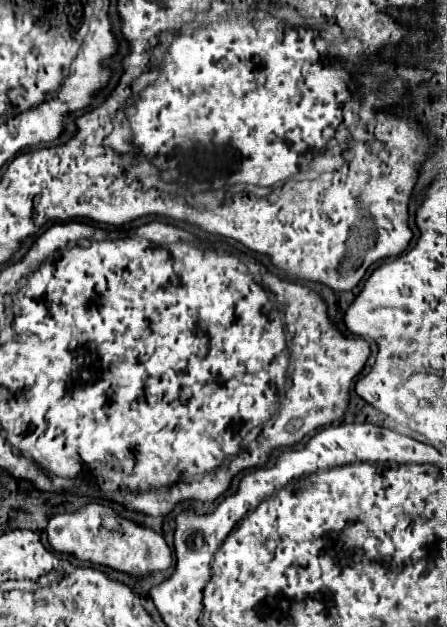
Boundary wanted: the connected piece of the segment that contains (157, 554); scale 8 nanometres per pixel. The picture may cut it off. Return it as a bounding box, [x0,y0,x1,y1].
[48,502,172,576]

